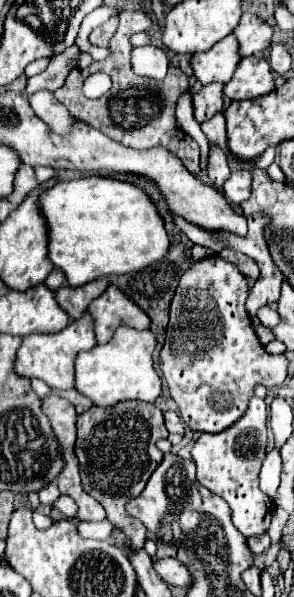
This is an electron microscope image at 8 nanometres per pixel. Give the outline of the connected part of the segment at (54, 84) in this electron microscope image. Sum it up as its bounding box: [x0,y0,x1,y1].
[25,45,83,93]

